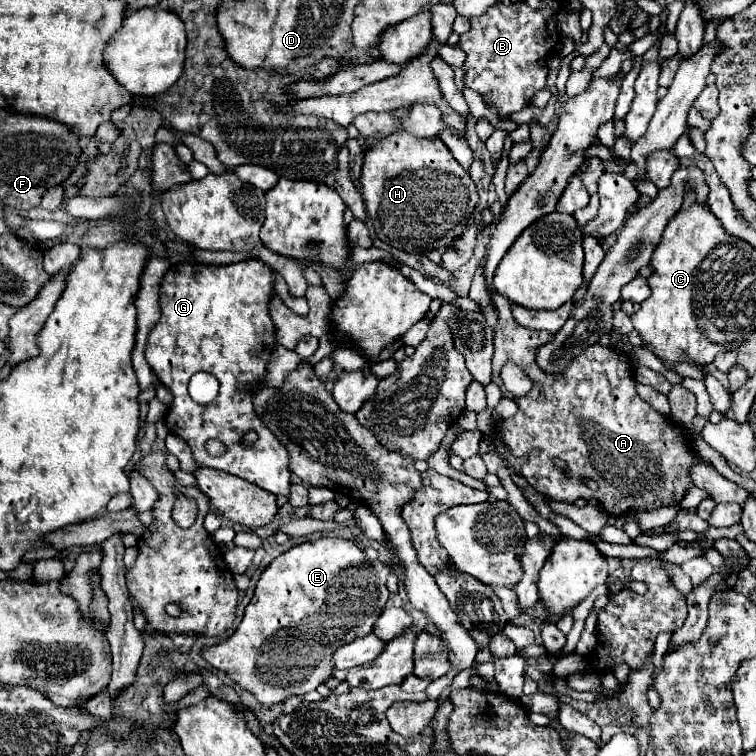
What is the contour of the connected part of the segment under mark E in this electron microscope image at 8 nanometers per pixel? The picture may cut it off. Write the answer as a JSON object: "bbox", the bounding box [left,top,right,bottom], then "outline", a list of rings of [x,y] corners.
{"bbox":[201,538,391,706],"outline":[[[319,538],[293,546],[263,570],[237,630],[229,638],[201,648],[201,656],[211,668],[225,672],[243,690],[249,690],[263,706],[281,704],[289,696],[305,696],[333,678],[331,654],[339,646],[367,636],[373,630],[389,598],[385,586],[389,574],[391,570],[385,564],[365,562],[365,552],[345,538]]]}

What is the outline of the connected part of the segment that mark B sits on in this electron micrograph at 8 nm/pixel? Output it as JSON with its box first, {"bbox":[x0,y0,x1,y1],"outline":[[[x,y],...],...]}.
{"bbox":[459,2,559,116],"outline":[[[497,2],[489,6],[485,14],[481,14],[479,18],[471,18],[471,30],[461,36],[459,46],[467,54],[465,86],[479,92],[485,98],[485,102],[493,104],[499,116],[511,116],[513,112],[523,110],[531,102],[533,94],[545,86],[545,78],[549,72],[545,66],[545,60],[559,46],[557,8],[549,6],[543,10],[531,10],[525,2],[515,2],[507,6],[503,2]]]}

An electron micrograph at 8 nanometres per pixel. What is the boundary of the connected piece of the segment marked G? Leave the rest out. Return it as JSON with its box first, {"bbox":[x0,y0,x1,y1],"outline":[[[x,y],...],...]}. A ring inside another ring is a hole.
{"bbox":[145,260,291,496],"outline":[[[243,260],[237,264],[227,264],[227,266],[203,266],[203,264],[187,264],[179,262],[173,270],[167,270],[161,282],[161,318],[159,324],[153,326],[149,332],[147,344],[145,344],[145,358],[155,376],[163,386],[167,386],[173,394],[175,400],[167,412],[167,428],[181,436],[197,462],[197,466],[207,466],[215,470],[223,470],[227,474],[239,476],[271,494],[283,494],[289,496],[289,486],[291,486],[291,472],[289,472],[289,454],[287,450],[279,444],[279,440],[263,426],[259,416],[253,410],[253,390],[257,382],[263,378],[271,350],[275,346],[275,328],[269,318],[269,298],[273,296],[273,270],[267,266],[263,260]],[[197,372],[209,372],[219,380],[219,394],[217,394],[217,406],[205,406],[197,404],[189,392],[187,384],[189,378]],[[255,430],[259,434],[257,442],[253,446],[243,444],[243,436],[247,432]],[[209,438],[217,438],[225,444],[225,454],[223,456],[211,456],[205,450],[205,442]]]}

